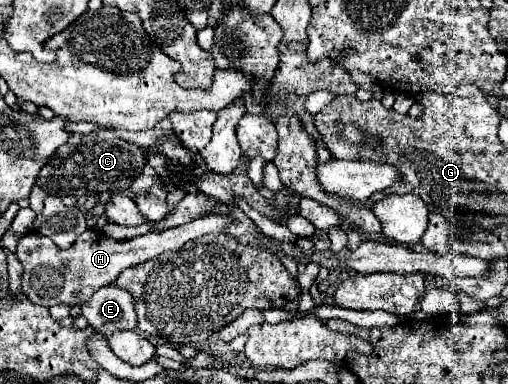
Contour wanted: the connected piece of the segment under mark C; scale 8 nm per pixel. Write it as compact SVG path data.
M98 130L92 134L72 134L70 140L52 154L52 158L42 166L36 186L46 190L52 196L74 196L88 198L92 194L102 194L104 190L124 192L132 182L142 174L142 168L148 164L146 154L140 146L126 142L114 132Z

